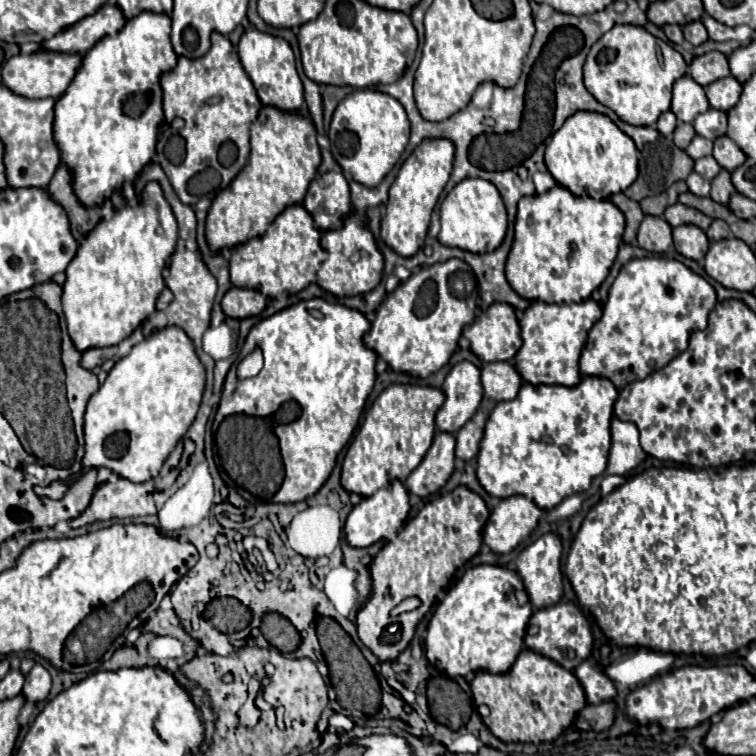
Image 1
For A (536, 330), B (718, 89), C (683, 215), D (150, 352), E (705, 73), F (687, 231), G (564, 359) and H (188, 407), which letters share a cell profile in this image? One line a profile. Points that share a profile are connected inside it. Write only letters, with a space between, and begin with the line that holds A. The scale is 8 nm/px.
A G
B
C
D H
E
F

